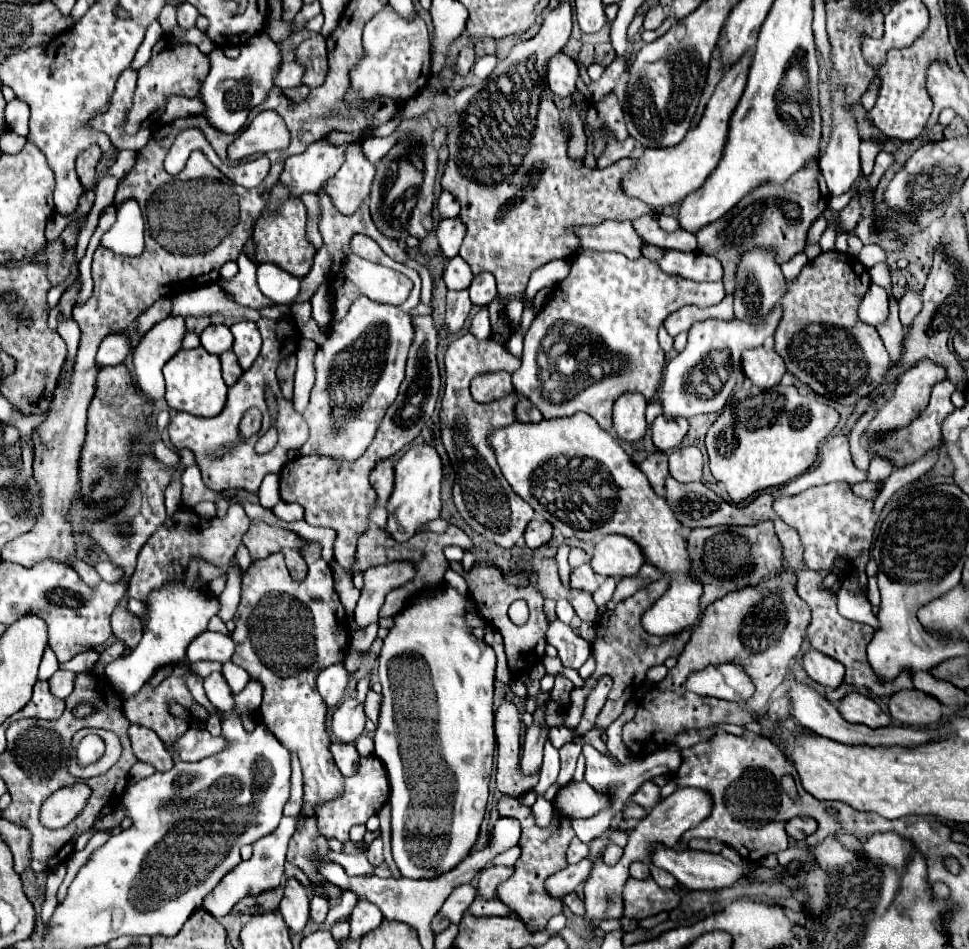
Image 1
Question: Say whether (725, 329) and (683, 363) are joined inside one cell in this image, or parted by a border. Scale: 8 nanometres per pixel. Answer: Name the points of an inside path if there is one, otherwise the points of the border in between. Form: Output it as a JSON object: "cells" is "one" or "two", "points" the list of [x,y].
{"cells":"one","points":[[704,344]]}

